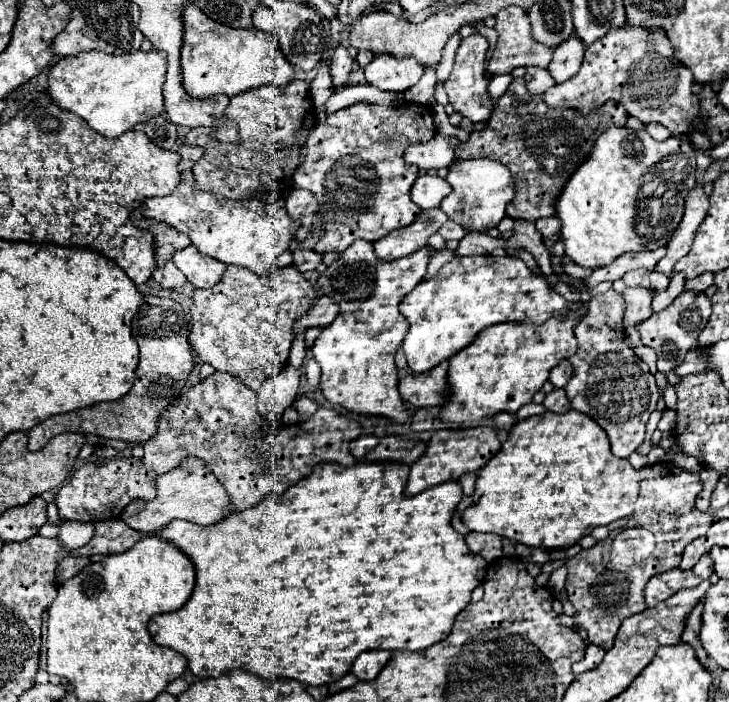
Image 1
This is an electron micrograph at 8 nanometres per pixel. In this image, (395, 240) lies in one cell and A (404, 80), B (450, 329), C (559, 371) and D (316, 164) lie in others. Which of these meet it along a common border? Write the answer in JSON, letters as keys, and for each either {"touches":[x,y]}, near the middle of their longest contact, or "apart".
{"A":"apart","B":"apart","C":"apart","D":{"touches":[398,228]}}

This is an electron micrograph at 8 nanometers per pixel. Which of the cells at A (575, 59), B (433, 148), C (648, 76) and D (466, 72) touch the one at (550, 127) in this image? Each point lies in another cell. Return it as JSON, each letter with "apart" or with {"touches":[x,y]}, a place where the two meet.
{"A":"apart","B":{"touches":[455,149]},"C":{"touches":[585,113]},"D":{"touches":[491,114]}}

